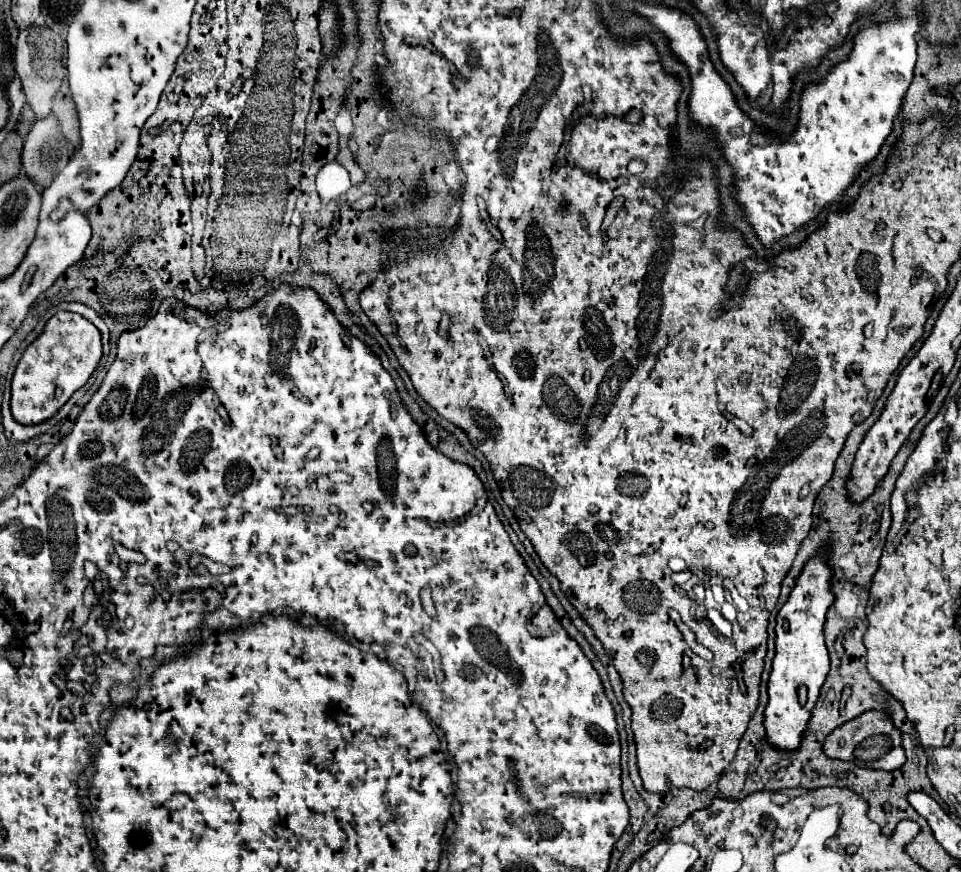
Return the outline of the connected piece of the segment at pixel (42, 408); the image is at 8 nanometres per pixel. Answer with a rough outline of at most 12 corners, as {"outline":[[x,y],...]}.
{"outline":[[58,311],[12,377],[12,415],[50,419],[102,357],[100,331]]}

